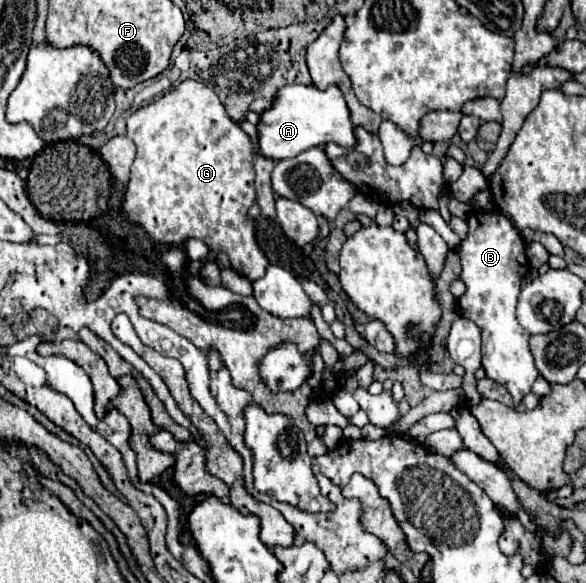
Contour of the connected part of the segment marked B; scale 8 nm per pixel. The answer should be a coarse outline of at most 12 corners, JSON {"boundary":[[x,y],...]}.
{"boundary":[[472,212],[464,318],[482,368],[514,408],[540,376],[516,320],[524,240],[500,212]]}

